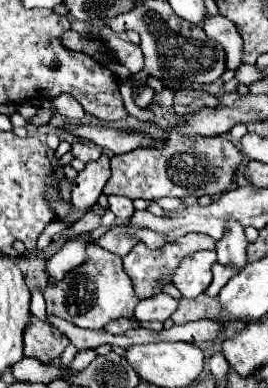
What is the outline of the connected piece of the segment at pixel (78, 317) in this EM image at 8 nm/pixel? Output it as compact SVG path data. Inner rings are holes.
M88 243L86 253L88 259L80 267L68 271L62 281L46 285L46 311L82 329L102 329L110 321L132 317L138 297L132 289L130 277L122 269L122 259L116 253L102 249L98 243Z

